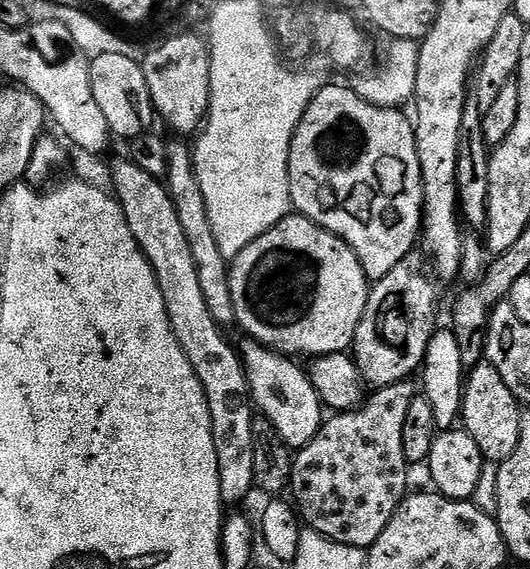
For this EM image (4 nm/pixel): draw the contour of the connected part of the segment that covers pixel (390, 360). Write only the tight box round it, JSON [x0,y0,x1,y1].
[350,252,438,390]

